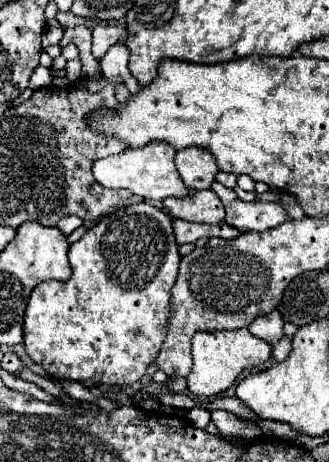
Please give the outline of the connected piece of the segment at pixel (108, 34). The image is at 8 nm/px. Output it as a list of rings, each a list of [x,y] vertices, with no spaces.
[[[98,25],[98,27],[94,27],[92,29],[92,53],[94,53],[94,57],[100,59],[110,45],[116,45],[122,39],[126,39],[124,25],[108,25],[108,27]]]

